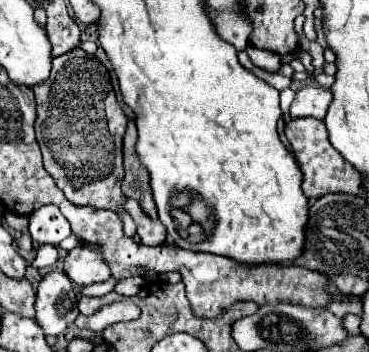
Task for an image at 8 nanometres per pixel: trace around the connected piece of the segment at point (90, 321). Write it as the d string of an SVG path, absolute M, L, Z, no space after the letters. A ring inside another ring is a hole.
M125 300L125 302L111 302L101 306L93 316L83 316L79 314L75 320L77 328L89 328L89 330L100 331L105 330L105 326L115 324L115 322L131 322L135 318L139 318L141 310L139 306L135 306L133 302Z

